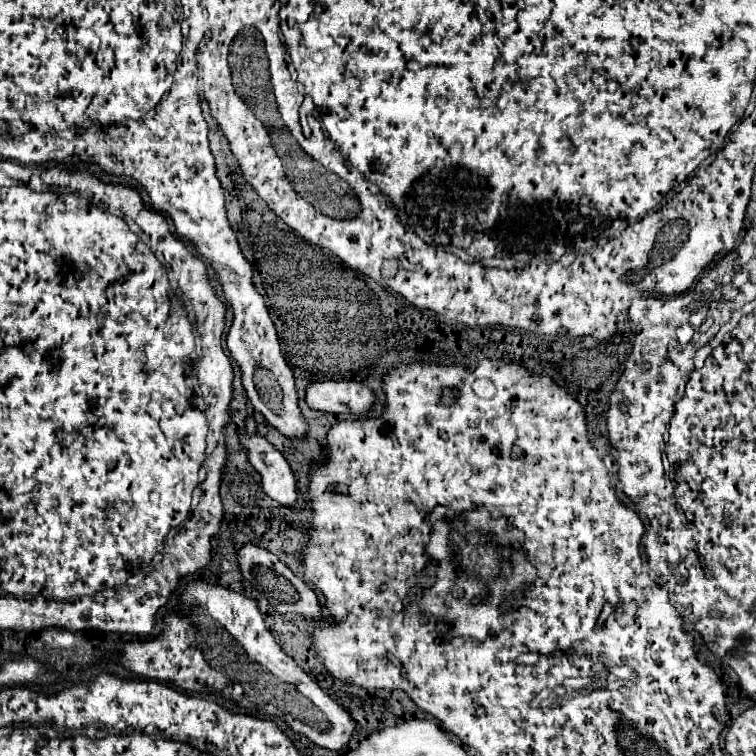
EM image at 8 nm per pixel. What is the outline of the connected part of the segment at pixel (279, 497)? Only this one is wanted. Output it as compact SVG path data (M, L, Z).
M240 430L238 438L248 452L250 464L262 476L264 492L272 500L276 500L280 506L294 508L296 506L296 478L286 458L260 434L250 436L244 430Z

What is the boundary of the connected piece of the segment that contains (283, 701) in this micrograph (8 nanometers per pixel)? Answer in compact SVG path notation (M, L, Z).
M200 580L188 586L188 590L182 594L180 604L182 604L180 614L166 616L164 630L158 638L142 640L142 642L126 642L122 646L122 654L120 654L122 658L110 654L104 654L104 658L122 662L134 676L160 680L160 682L174 682L178 688L188 692L204 692L204 690L216 692L248 708L256 708L260 704L274 704L268 708L268 712L272 716L280 716L296 734L306 736L320 748L328 748L334 752L348 750L348 742L356 732L354 720L290 656L282 652L274 636L266 630L256 600Z

